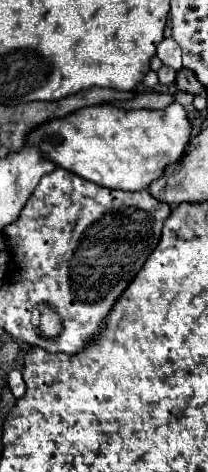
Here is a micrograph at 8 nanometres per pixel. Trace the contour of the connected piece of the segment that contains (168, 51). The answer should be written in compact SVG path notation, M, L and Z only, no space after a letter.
M163 39L157 45L157 57L163 61L163 65L173 67L175 71L181 69L181 47L175 43L175 39Z

